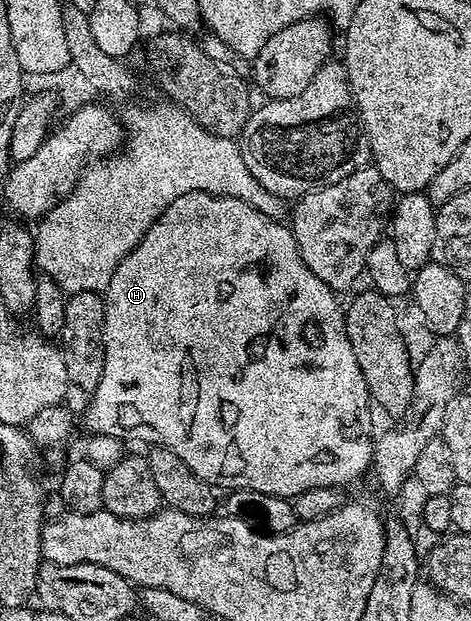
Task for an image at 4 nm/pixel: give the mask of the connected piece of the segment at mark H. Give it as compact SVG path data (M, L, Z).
M203 192L183 194L183 198L175 198L175 202L163 210L139 246L119 262L103 293L105 361L103 378L99 378L99 386L91 393L90 400L93 401L85 412L85 424L90 433L113 435L122 442L142 440L145 446L171 450L171 454L183 458L199 478L224 490L246 488L292 498L312 488L341 490L344 484L353 484L364 472L366 475L370 471L375 436L373 416L369 413L369 387L363 378L363 370L359 370L359 362L355 362L355 350L351 350L351 342L347 338L343 304L337 301L338 293L304 264L292 227L285 225L284 228L283 224L280 219L268 217L245 201Z

